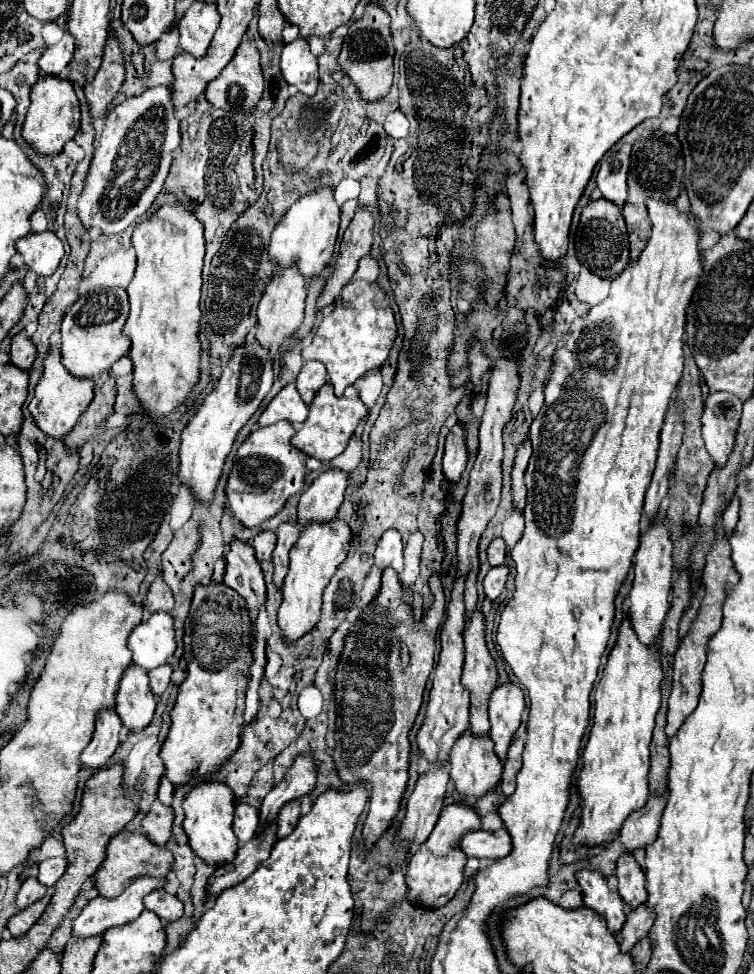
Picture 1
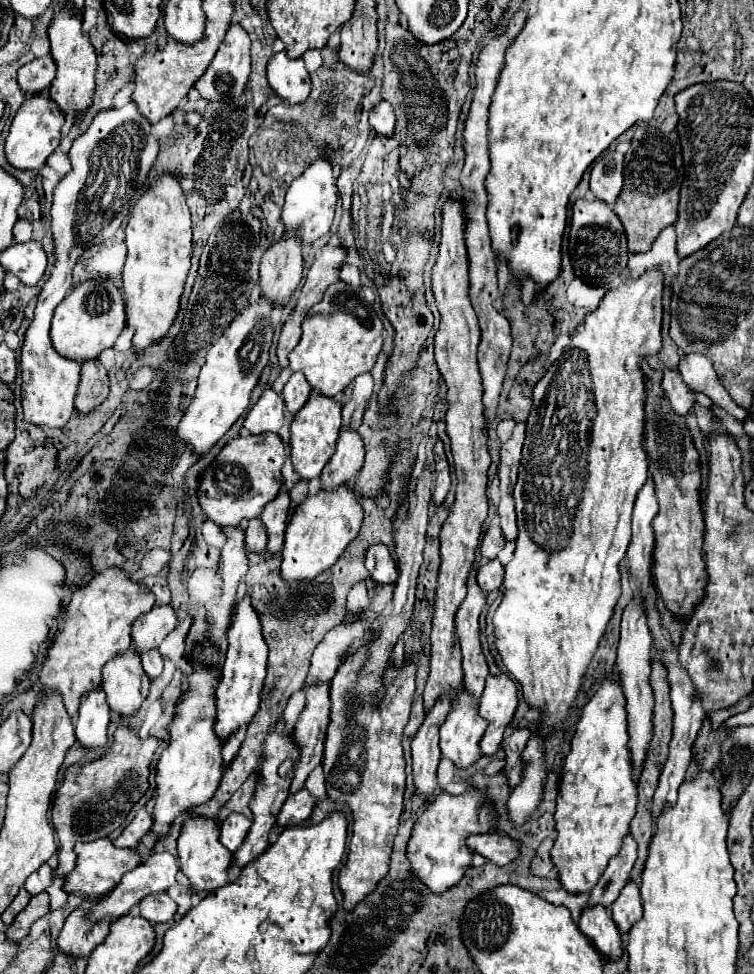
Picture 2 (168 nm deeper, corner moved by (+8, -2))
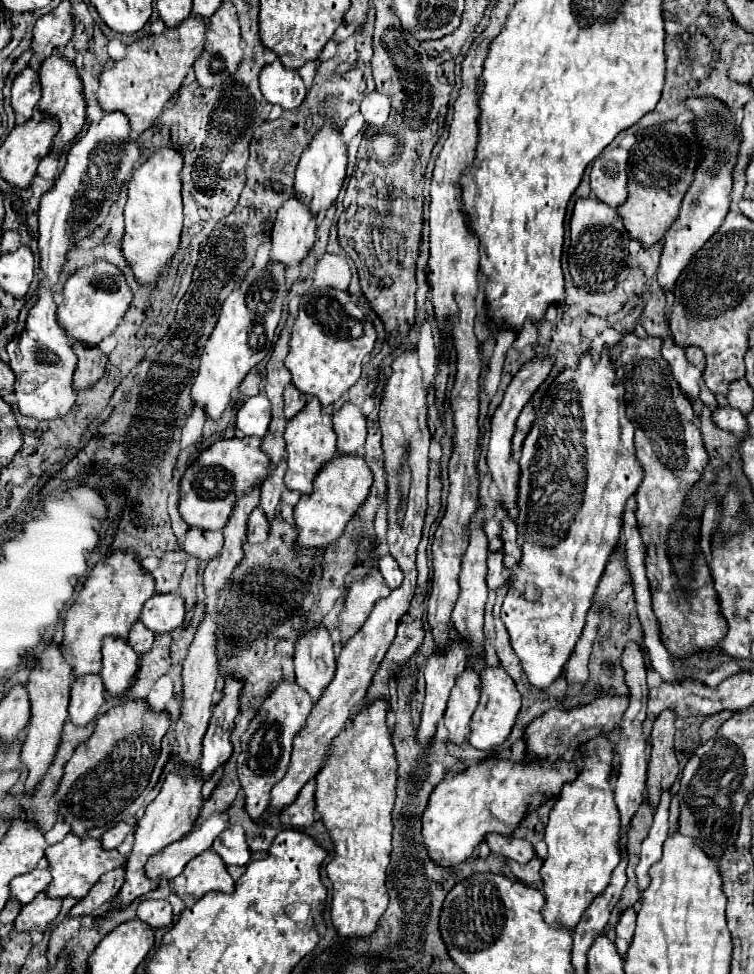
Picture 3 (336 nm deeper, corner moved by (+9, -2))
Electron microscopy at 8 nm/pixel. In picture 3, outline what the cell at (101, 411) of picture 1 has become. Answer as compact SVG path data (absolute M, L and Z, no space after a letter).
M75 342L73 350L79 358L73 376L73 388L83 390L93 386L105 374L107 356L99 350L99 346L85 346L83 342Z

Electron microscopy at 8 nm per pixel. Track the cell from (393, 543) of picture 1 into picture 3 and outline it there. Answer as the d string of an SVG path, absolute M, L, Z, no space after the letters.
M389 554L377 558L375 564L377 564L377 568L379 568L379 572L381 572L383 580L385 580L385 584L387 584L391 590L401 586L401 582L403 582L403 574L401 574L397 562L393 562L393 558L391 558Z

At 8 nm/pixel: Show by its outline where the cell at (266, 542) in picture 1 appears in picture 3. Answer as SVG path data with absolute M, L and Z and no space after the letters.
M255 508L247 520L247 542L259 544L265 542L267 536L269 536L269 520L265 512L261 512L261 508Z

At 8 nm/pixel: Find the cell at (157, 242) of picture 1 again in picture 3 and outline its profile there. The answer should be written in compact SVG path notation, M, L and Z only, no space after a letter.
M159 148L143 164L139 164L129 178L127 204L125 204L125 236L123 254L131 264L137 282L153 286L157 276L169 269L169 264L179 246L183 228L181 204L181 178L183 156L175 148Z

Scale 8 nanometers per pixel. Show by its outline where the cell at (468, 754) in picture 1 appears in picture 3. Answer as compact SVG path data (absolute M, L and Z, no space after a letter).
M467 666L463 674L459 674L453 692L447 702L445 710L445 726L449 730L449 740L453 744L461 744L469 736L469 722L473 716L473 710L479 704L479 672L473 666Z

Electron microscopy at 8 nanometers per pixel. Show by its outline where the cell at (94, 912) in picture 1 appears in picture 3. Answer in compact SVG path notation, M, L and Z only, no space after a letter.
M213 814L185 838L169 844L165 850L155 854L145 866L149 878L173 880L179 876L191 858L211 848L213 840L227 828L227 820L227 814Z

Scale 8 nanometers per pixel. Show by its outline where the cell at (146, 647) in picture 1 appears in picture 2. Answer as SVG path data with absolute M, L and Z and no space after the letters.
M154 606L150 612L138 616L132 624L132 642L138 654L154 650L176 628L176 614L170 606Z

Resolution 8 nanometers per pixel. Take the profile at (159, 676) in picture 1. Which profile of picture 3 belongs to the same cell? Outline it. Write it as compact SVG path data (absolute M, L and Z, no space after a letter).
M141 620L135 622L135 626L131 626L129 630L129 640L127 640L133 650L137 654L145 654L145 650L149 650L149 646L153 644L153 632L149 628L145 628L145 624Z

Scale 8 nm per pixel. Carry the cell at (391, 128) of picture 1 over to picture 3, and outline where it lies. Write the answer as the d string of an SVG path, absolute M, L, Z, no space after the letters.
M373 90L361 100L361 114L365 116L367 124L381 128L389 118L389 106L391 106L391 100L385 98L385 94Z

